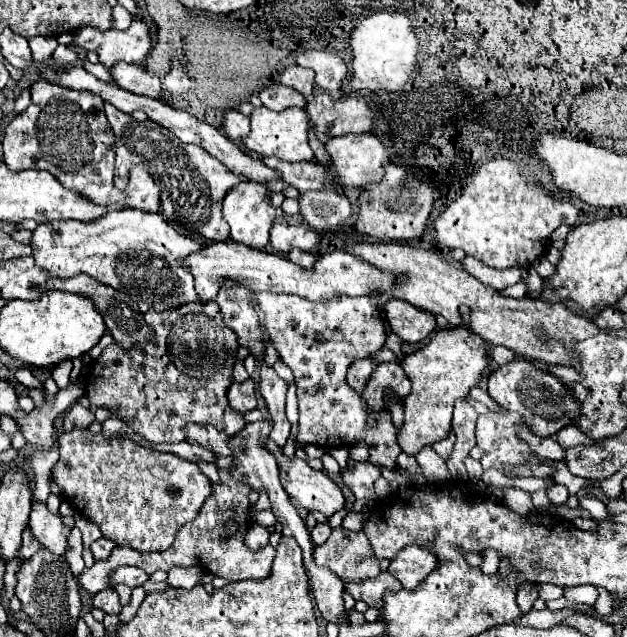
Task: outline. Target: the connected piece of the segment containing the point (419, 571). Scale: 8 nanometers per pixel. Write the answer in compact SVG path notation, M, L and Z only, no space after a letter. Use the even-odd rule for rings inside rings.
M405 546L389 564L389 572L403 584L405 590L413 590L427 574L437 568L437 556L425 546Z

